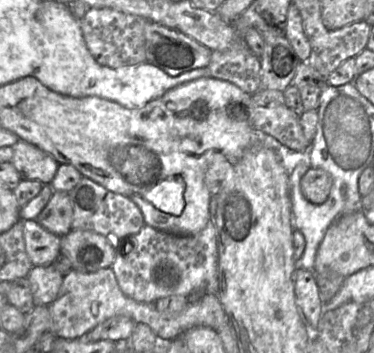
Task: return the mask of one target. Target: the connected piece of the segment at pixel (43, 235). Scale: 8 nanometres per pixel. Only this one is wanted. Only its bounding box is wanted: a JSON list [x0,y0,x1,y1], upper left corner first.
[23,219,61,266]

